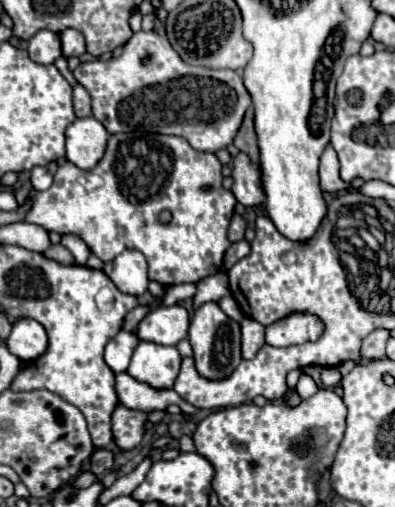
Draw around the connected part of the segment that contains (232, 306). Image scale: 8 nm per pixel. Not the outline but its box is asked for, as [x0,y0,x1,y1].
[218,295,242,321]

